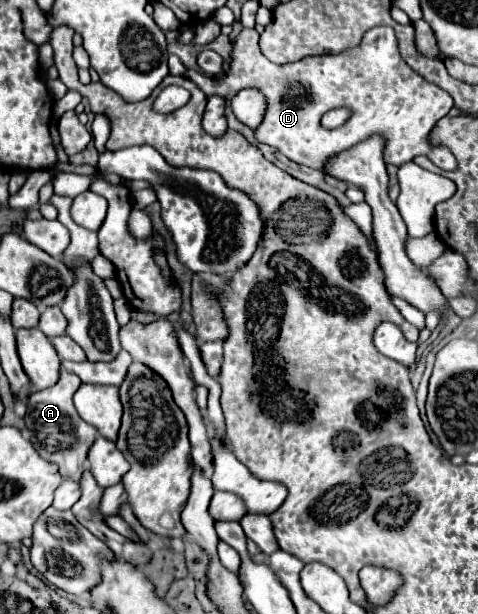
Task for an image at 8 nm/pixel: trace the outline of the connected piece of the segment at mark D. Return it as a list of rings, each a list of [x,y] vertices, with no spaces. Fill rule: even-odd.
[[[380,26],[370,30],[354,50],[310,56],[292,64],[274,64],[260,52],[258,32],[242,30],[230,52],[232,60],[228,74],[222,78],[208,78],[196,70],[186,70],[186,78],[190,78],[206,96],[220,96],[224,100],[234,98],[244,88],[258,88],[266,96],[266,114],[254,130],[256,140],[274,146],[298,164],[322,170],[332,154],[348,150],[370,134],[382,134],[386,138],[386,164],[402,166],[414,156],[424,154],[438,168],[456,170],[454,154],[446,146],[434,146],[430,142],[432,128],[454,106],[452,96],[412,70],[400,56],[396,42],[394,30]],[[290,84],[302,88],[298,98],[288,98],[286,90]],[[334,108],[348,108],[352,112],[348,126],[328,130],[320,124],[322,114]]]

